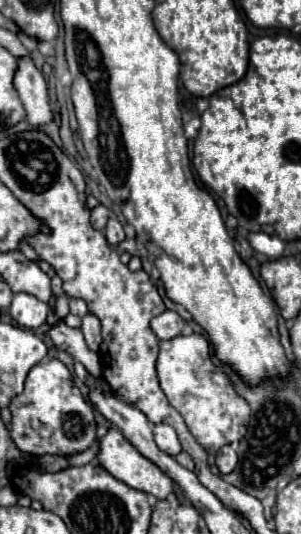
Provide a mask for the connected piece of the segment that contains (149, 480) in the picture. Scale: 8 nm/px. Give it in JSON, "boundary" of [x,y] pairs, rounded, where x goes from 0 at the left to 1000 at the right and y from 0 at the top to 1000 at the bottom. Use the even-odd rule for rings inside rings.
{"boundary":[[[365,801],[346,816],[326,820],[326,850],[319,850],[319,861],[332,865],[332,873],[346,880],[359,880],[379,895],[405,899],[412,906],[425,906],[432,914],[452,914],[465,921],[485,921],[485,925],[512,925],[518,933],[551,933],[565,929],[578,918],[585,918],[585,906],[512,869],[498,865],[492,858],[478,858],[412,816],[399,805],[385,801]]]}

